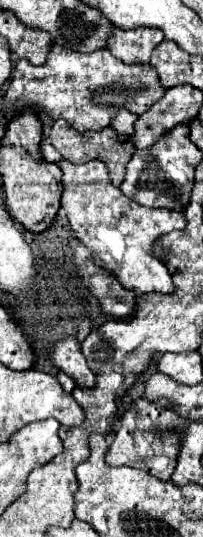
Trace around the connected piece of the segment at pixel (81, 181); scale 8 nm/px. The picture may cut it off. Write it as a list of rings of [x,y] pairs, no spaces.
[[[62,159],[56,161],[56,165],[64,173],[62,209],[68,213],[70,229],[94,251],[94,257],[106,269],[112,269],[126,289],[136,289],[138,293],[172,293],[172,277],[164,263],[158,257],[152,257],[152,245],[160,235],[184,229],[184,215],[136,205],[136,201],[124,197],[120,189],[110,183],[106,167],[98,159],[80,165]]]

